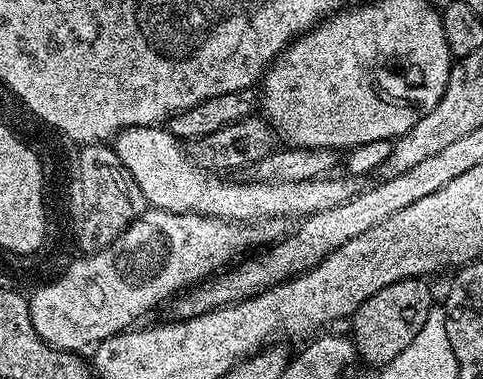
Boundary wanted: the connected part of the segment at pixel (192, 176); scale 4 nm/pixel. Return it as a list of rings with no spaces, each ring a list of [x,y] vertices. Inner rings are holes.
[[[132,126],[122,130],[115,136],[112,146],[120,157],[121,164],[131,173],[136,185],[140,187],[147,204],[156,211],[172,213],[188,213],[189,215],[207,215],[213,219],[227,219],[230,223],[256,223],[260,219],[294,219],[324,213],[328,209],[336,209],[360,191],[359,185],[350,177],[334,179],[323,177],[299,183],[233,183],[233,178],[223,177],[213,171],[204,171],[197,167],[190,158],[183,140],[176,138],[165,126]]]

